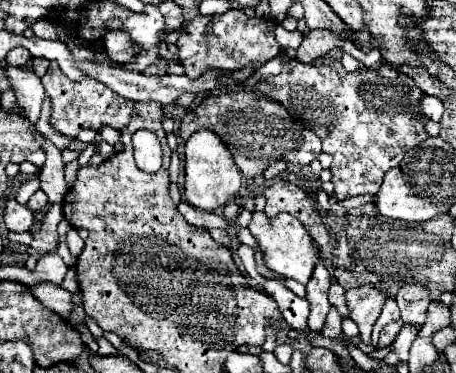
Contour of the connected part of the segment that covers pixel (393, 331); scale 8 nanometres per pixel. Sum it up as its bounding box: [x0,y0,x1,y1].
[378,319,402,347]

